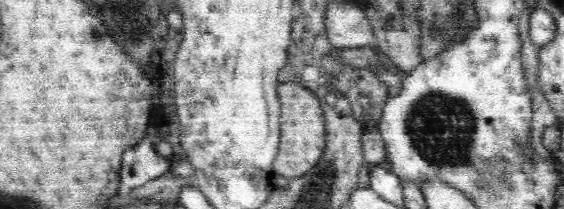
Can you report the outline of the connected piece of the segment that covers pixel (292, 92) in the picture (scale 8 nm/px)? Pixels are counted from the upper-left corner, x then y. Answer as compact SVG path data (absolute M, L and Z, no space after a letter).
M279 83L277 87L281 112L281 138L272 171L289 180L312 171L325 150L325 116L315 92L298 83Z

